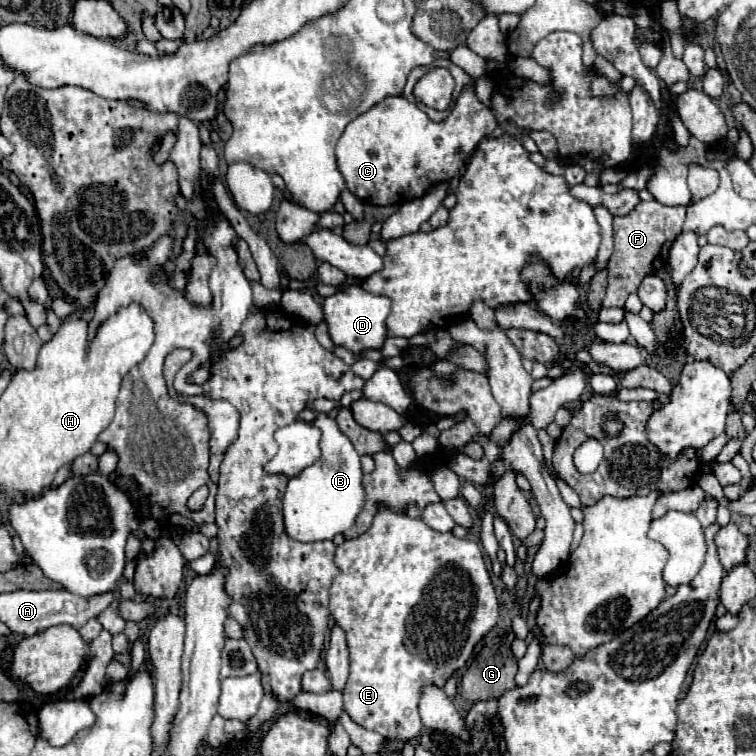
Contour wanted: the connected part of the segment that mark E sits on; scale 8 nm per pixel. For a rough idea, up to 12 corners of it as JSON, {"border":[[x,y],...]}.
{"border":[[381,509],[337,547],[343,707],[409,741],[499,619],[481,549]]}

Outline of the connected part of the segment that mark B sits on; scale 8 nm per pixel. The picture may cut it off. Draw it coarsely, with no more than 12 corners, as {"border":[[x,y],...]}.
{"border":[[319,413],[321,459],[291,477],[285,531],[303,543],[347,531],[365,501],[361,457]]}

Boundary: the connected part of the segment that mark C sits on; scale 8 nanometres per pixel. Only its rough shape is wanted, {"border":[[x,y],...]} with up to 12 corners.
{"border":[[465,85],[445,121],[405,97],[335,147],[347,189],[395,205],[451,181],[497,119]]}

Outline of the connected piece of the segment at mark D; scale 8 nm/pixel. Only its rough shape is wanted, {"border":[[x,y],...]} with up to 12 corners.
{"border":[[357,285],[327,297],[335,345],[355,355],[387,339],[387,297]]}

